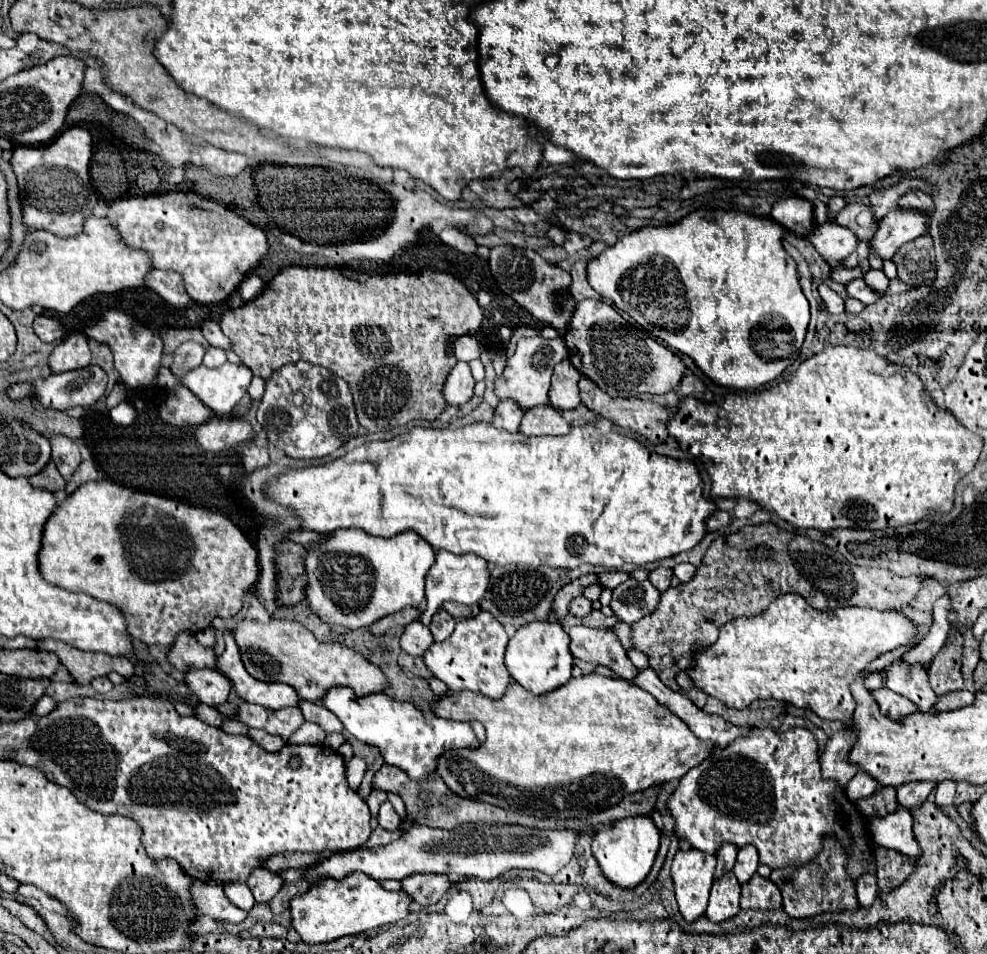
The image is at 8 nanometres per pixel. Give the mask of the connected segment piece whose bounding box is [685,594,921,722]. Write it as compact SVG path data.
M781 594L769 608L753 618L735 618L719 628L719 638L715 644L697 650L693 656L693 666L687 672L693 686L721 700L729 708L743 710L753 700L783 700L799 708L809 708L825 720L847 722L853 714L853 696L849 684L867 668L871 660L879 654L889 652L901 644L909 644L911 638L919 638L921 628L911 624L897 610L873 610L845 606L837 610L819 612L813 610L799 594Z

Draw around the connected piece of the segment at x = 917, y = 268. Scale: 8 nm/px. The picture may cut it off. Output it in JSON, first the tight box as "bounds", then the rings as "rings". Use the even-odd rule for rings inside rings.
{"bounds":[891,234,935,286],"rings":[[[929,234],[903,244],[891,260],[897,266],[897,276],[907,284],[923,286],[931,284],[935,278],[935,252]]]}

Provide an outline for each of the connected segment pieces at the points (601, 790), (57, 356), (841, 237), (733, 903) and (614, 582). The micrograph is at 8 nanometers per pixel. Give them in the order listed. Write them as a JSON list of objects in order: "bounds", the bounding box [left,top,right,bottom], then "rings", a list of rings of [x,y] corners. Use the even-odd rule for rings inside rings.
[{"bounds":[429,674,713,820],"rings":[[[587,674],[587,676],[579,676],[579,678],[571,678],[565,686],[557,688],[551,692],[553,696],[545,694],[545,696],[533,696],[529,694],[523,686],[517,686],[517,682],[511,682],[505,690],[505,694],[501,698],[487,698],[483,694],[477,694],[477,692],[453,692],[453,690],[447,690],[443,696],[439,696],[435,702],[429,704],[431,712],[439,718],[451,718],[451,720],[479,720],[485,730],[487,730],[487,740],[477,746],[477,748],[457,748],[457,750],[449,750],[445,754],[441,754],[437,758],[437,768],[435,772],[445,780],[445,784],[449,786],[449,790],[461,798],[469,798],[469,800],[477,800],[477,802],[487,802],[487,804],[493,804],[493,806],[501,806],[503,810],[509,810],[509,812],[525,812],[525,814],[531,814],[535,818],[559,818],[559,820],[565,820],[565,818],[581,818],[585,814],[591,814],[591,812],[599,812],[599,810],[605,810],[609,806],[615,806],[623,796],[627,794],[633,794],[633,792],[641,792],[641,790],[647,790],[655,784],[663,784],[663,782],[671,782],[671,780],[679,780],[681,776],[685,776],[693,766],[701,764],[713,750],[711,742],[703,742],[699,738],[693,736],[693,732],[687,728],[687,724],[683,720],[679,720],[677,716],[673,716],[665,706],[661,706],[649,692],[641,690],[639,686],[635,684],[629,684],[625,680],[619,680],[619,678],[605,678],[601,674]],[[553,698],[555,698],[555,704],[557,704],[557,710],[549,708],[549,704],[553,704]]]},{"bounds":[49,333,91,374],"rings":[[[84,333],[69,334],[49,354],[49,368],[53,374],[85,368],[89,362],[91,362],[91,352]]]},{"bounds":[807,222,857,270],"rings":[[[825,222],[813,226],[807,238],[833,270],[843,268],[843,260],[857,248],[857,236],[837,222]]]},{"bounds":[705,872,741,922],"rings":[[[733,872],[715,880],[715,884],[711,888],[711,898],[709,898],[705,916],[711,922],[723,922],[727,918],[733,918],[741,910],[737,894],[741,896],[741,884],[737,882]]]},{"bounds":[599,572,631,588],"rings":[[[603,572],[603,574],[599,574],[599,582],[605,586],[605,588],[615,588],[615,586],[619,586],[621,582],[625,582],[627,578],[631,578],[631,574],[629,572]]]}]

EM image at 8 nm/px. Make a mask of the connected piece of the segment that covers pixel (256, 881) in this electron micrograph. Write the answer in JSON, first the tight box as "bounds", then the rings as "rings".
{"bounds":[245,868,281,902],"rings":[[[259,868],[247,876],[245,884],[249,886],[251,894],[255,896],[255,902],[269,902],[277,894],[277,890],[281,886],[281,878],[265,868]]]}

